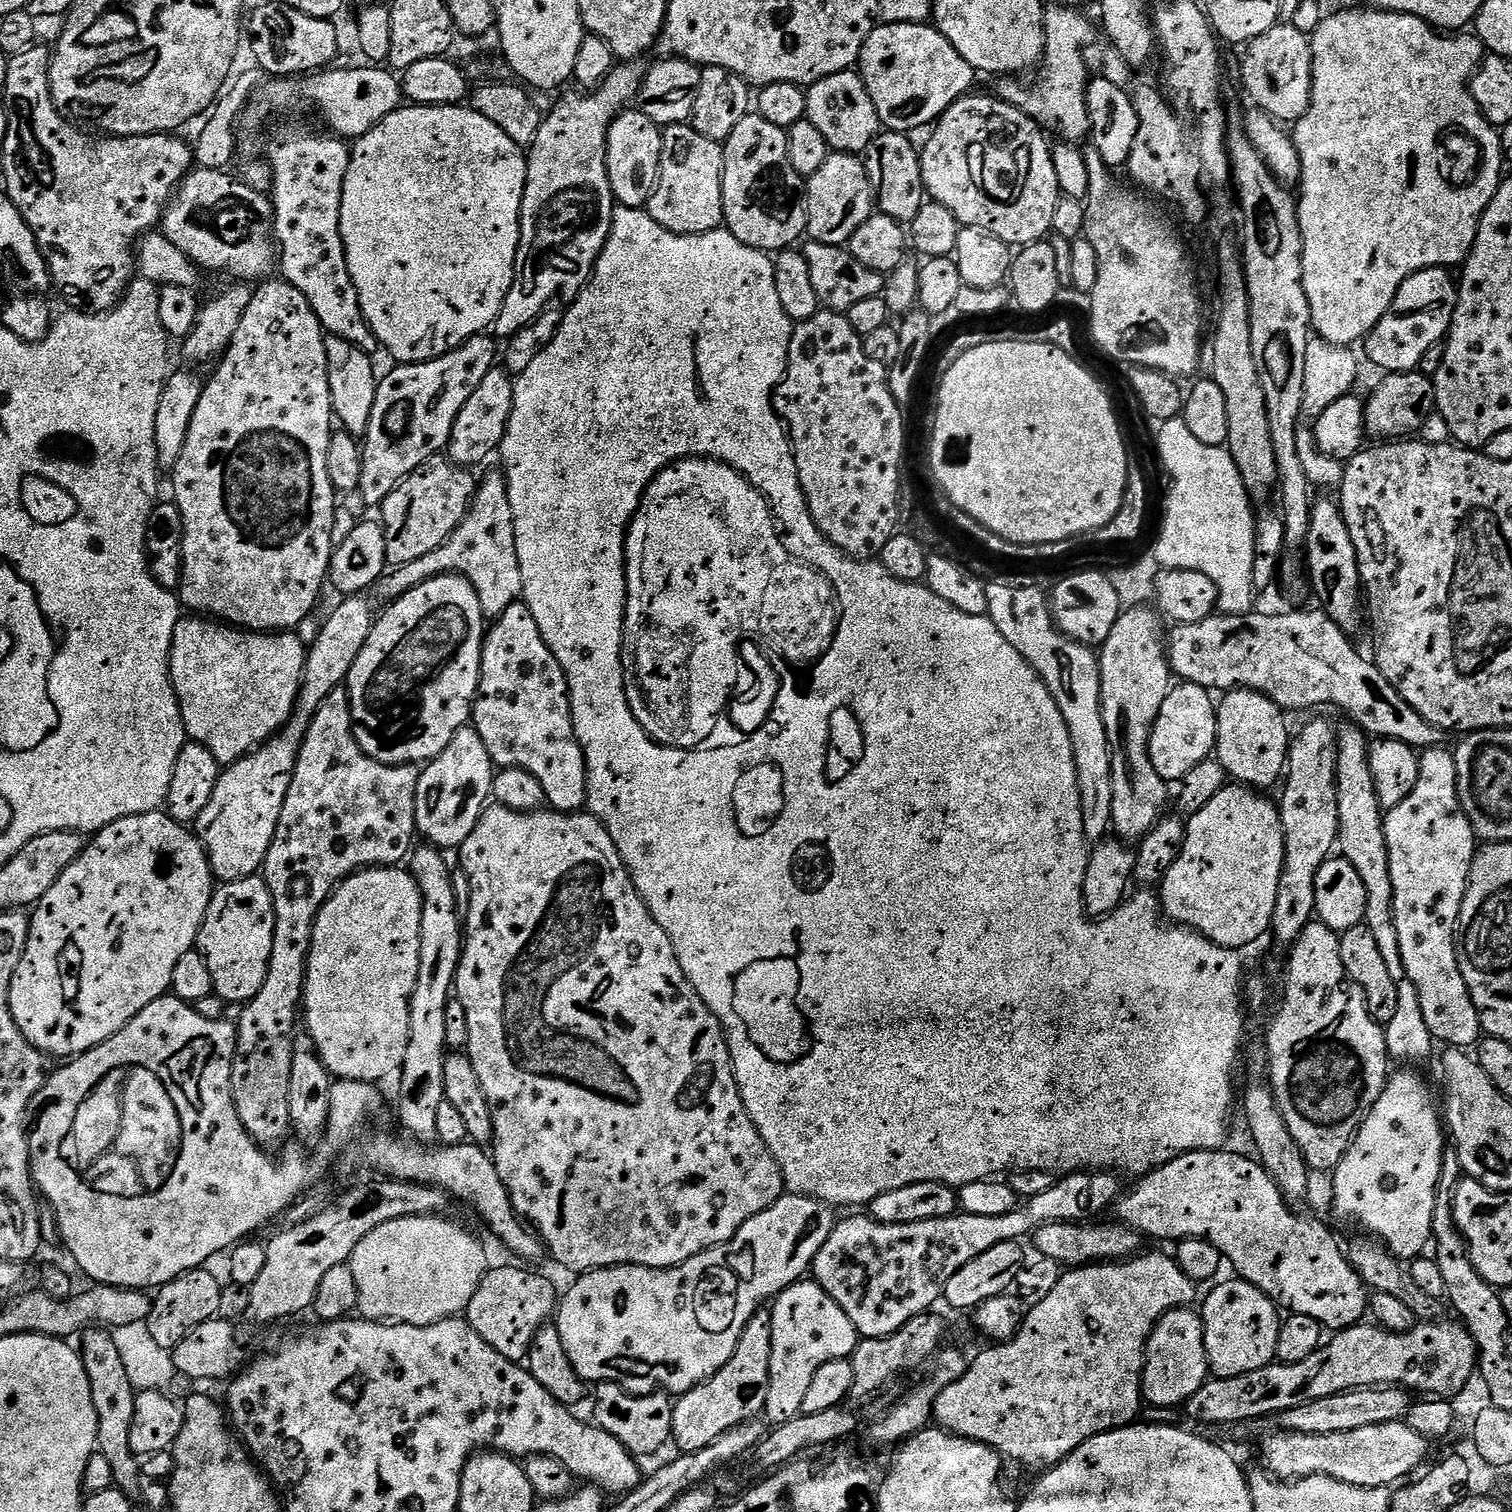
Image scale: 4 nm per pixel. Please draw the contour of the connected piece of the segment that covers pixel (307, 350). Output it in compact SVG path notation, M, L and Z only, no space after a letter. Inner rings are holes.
M272 278L267 282L261 283L253 291L250 306L246 306L246 314L242 314L242 318L238 322L238 334L234 334L232 345L229 346L219 363L215 365L215 367L217 366L216 373L212 377L210 375L207 377L204 389L202 390L202 398L198 398L198 406L194 409L194 418L190 422L190 434L186 434L186 446L182 446L182 454L170 472L170 475L172 475L172 492L176 495L173 496L174 503L176 503L178 510L182 514L182 582L178 589L178 599L187 611L188 608L192 611L189 613L203 614L205 617L215 618L217 621L229 626L235 626L241 630L266 632L269 634L280 634L285 630L296 630L304 619L313 615L314 611L312 611L312 607L315 606L316 599L319 598L324 584L326 588L328 568L332 564L334 547L331 542L331 534L333 533L335 512L338 507L338 501L336 501L338 499L338 493L330 482L330 474L326 474L326 450L330 450L330 442L334 435L334 417L332 414L332 403L330 402L330 382L326 374L325 339L326 333L324 327L318 322L318 318L310 306L310 302L306 302L306 298L302 298L302 290L298 290L293 284L288 283L283 278Z

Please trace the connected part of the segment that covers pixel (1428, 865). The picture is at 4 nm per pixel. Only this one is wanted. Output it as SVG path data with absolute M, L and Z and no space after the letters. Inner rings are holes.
M1437 746L1420 752L1418 782L1404 801L1387 809L1384 837L1390 858L1390 882L1394 886L1392 905L1394 930L1398 930L1398 950L1402 950L1402 966L1406 966L1406 974L1410 982L1414 982L1414 990L1418 990L1418 1002L1422 1002L1426 1026L1430 1026L1433 1041L1440 1043L1441 1040L1448 1048L1471 1049L1479 1045L1482 1029L1478 1010L1462 978L1456 950L1460 911L1466 898L1472 860L1478 851L1478 837L1456 793L1456 758L1451 747Z

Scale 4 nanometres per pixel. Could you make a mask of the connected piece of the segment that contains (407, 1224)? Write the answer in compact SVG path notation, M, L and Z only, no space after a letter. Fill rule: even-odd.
M398 1218L370 1230L358 1242L350 1263L358 1282L356 1307L363 1319L430 1326L467 1309L490 1263L483 1246L462 1225L444 1219L448 1218Z

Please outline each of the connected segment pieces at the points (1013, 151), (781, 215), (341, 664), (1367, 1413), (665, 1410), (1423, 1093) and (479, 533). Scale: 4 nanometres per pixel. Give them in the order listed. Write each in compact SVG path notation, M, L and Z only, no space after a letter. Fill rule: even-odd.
M969 94L967 96L961 96L960 99L956 100L944 111L931 131L927 133L927 135L929 134L928 141L925 142L924 148L922 144L922 151L920 152L922 178L924 179L927 195L931 197L931 199L938 201L942 206L946 206L946 210L950 210L950 214L954 214L954 218L958 218L958 222L963 227L978 226L982 230L990 230L990 234L1002 238L1002 242L1006 242L1010 246L1039 244L1047 237L1044 235L1049 235L1049 233L1052 232L1054 210L1062 198L1062 193L1058 186L1058 174L1054 174L1052 148L1050 147L1050 143L1048 144L1049 137L1045 135L1040 125L1037 124L1036 121L1031 120L1022 109L1008 104L1005 100L998 100L995 95L992 94L988 94L988 96L976 95L977 94Z
M750 114L734 126L734 134L723 141L724 224L729 232L759 252L779 254L808 231L806 180L790 166L786 154L787 131L758 114Z
M360 594L341 599L341 604L325 620L322 620L317 637L306 648L304 677L296 699L296 711L275 736L271 736L255 752L241 756L239 760L235 760L221 771L218 782L214 786L214 794L210 802L206 802L206 810L198 814L194 831L200 840L200 845L208 854L208 861L212 863L212 875L217 881L226 884L238 882L242 878L257 875L263 869L266 854L270 850L270 842L274 842L274 830L278 830L278 818L282 818L282 802L286 802L286 794L294 778L294 766L298 762L298 754L304 745L306 730L314 714L318 714L318 706L322 706L326 694L330 694L330 690L341 687L347 681L350 670L354 666L354 658L362 654L362 646L366 646L366 638L370 638L374 611L372 612L371 602L364 599L368 598Z
M1381 1386L1379 1388L1355 1388L1353 1392L1330 1394L1330 1398L1314 1398L1304 1404L1294 1406L1288 1412L1279 1413L1278 1421L1281 1429L1298 1434L1346 1434L1346 1430L1362 1430L1362 1426L1378 1426L1379 1424L1394 1424L1407 1417L1414 1400L1409 1389L1403 1386Z
M597 1383L596 1401L592 1404L595 1423L602 1430L614 1434L622 1446L637 1458L652 1456L664 1443L672 1440L672 1409L674 1400L663 1392L652 1392L649 1396L635 1396L617 1384Z
M1393 1071L1384 1084L1378 1102L1370 1114L1360 1123L1360 1129L1352 1137L1352 1144L1344 1151L1342 1162L1331 1173L1332 1204L1340 1216L1357 1220L1365 1233L1384 1241L1392 1255L1411 1262L1421 1255L1424 1247L1432 1240L1434 1202L1436 1187L1444 1161L1446 1147L1446 1124L1442 1119L1442 1108L1436 1105L1436 1096L1424 1080L1415 1076L1415 1071Z
M503 471L488 472L484 480L482 476L466 518L462 518L454 534L450 534L438 550L430 550L430 554L422 554L422 558L414 562L393 567L376 581L374 592L384 602L391 602L414 590L414 586L422 586L422 582L430 578L453 574L466 577L470 586L474 586L478 602L488 618L500 616L506 606L517 603L524 595L522 570L518 566L518 546L514 542L514 514L510 510L510 494Z

